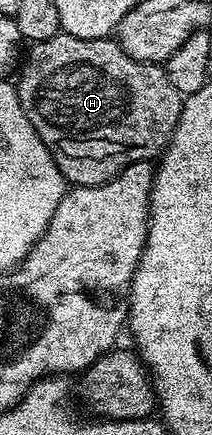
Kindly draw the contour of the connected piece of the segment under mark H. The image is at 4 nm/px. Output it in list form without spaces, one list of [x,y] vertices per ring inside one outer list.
[[[59,31],[52,39],[35,41],[17,77],[24,115],[74,187],[102,185],[132,163],[153,162],[180,123],[184,97],[172,87],[165,68],[132,59],[110,37],[76,39]]]

